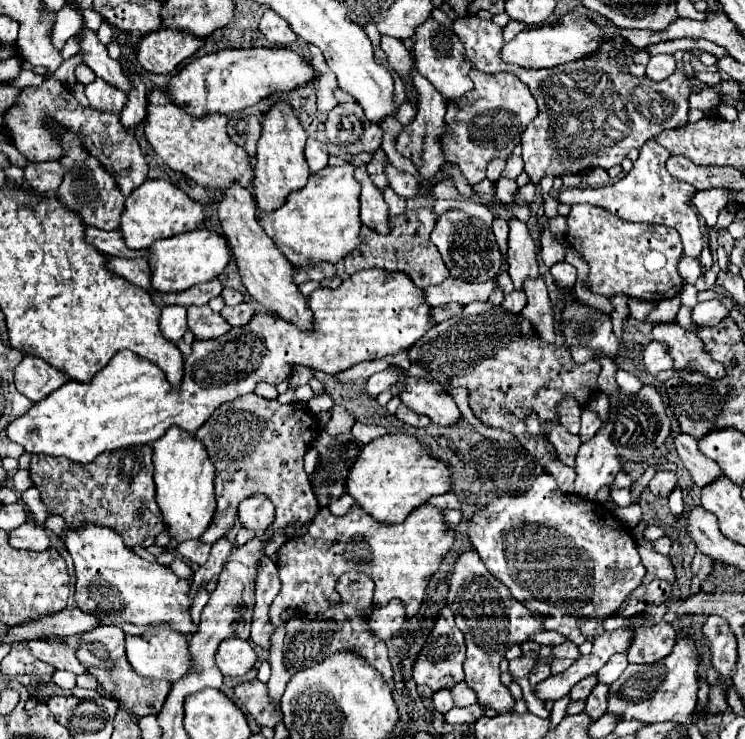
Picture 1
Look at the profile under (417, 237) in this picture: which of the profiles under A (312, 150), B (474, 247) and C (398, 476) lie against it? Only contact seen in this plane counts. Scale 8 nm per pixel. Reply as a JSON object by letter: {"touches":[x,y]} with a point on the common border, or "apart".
{"A":"apart","B":{"touches":[438,249]},"C":"apart"}

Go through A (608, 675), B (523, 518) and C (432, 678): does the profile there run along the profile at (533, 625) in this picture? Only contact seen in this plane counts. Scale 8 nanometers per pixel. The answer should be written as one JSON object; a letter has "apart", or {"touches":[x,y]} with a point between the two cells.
{"A":"apart","B":{"touches":[508,587]},"C":{"touches":[463,639]}}

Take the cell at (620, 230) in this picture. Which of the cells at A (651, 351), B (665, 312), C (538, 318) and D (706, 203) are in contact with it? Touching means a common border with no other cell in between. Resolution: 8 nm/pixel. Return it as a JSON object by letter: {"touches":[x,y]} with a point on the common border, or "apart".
{"A":"apart","B":{"touches":[669,298]},"C":"apart","D":"apart"}

